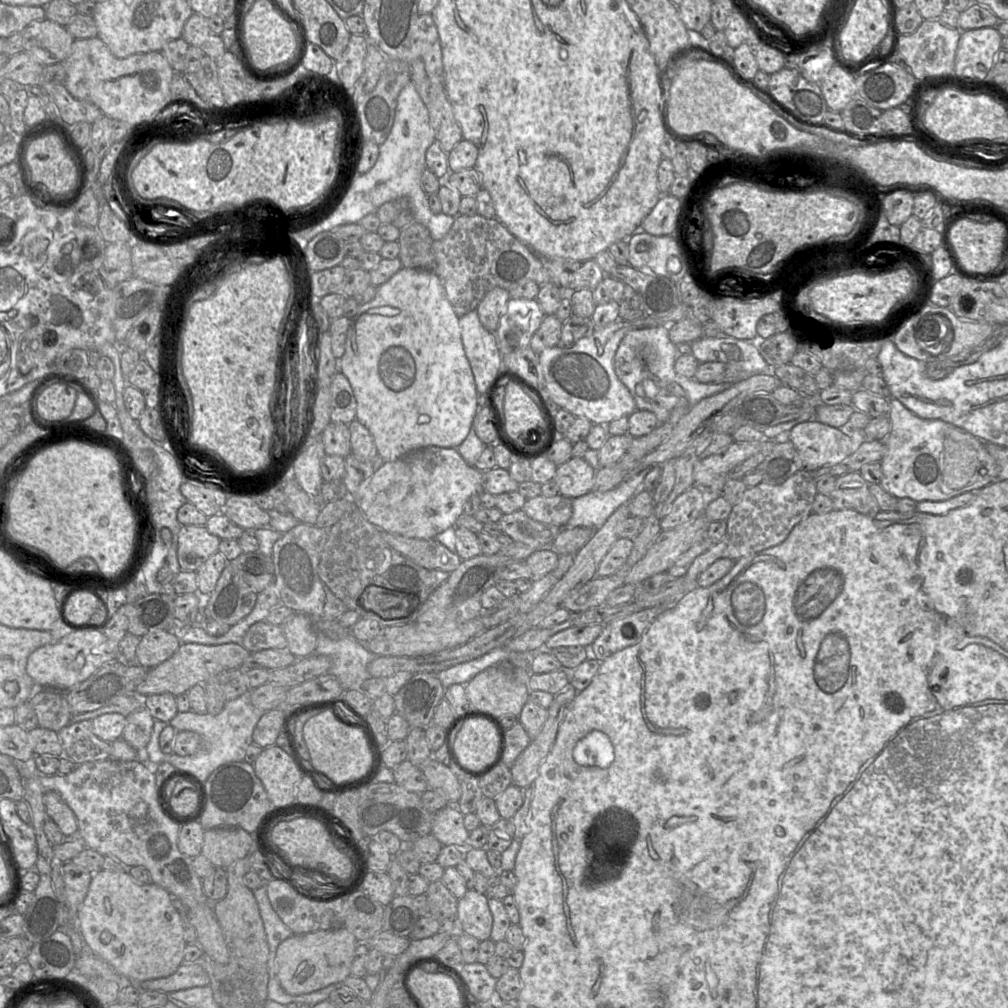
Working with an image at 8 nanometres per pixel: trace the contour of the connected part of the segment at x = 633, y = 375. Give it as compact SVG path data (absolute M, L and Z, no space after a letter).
M657 325L630 330L621 340L614 357L614 369L632 394L637 410L654 413L665 423L676 407L692 407L702 399L717 394L732 384L700 383L675 371L676 345L670 340L668 326Z

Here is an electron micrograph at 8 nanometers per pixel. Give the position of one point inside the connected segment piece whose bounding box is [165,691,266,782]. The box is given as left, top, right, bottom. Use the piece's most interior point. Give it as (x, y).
(226, 736)

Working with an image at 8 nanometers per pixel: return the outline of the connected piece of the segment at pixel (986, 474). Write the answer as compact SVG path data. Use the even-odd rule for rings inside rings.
M890 397L888 418L891 431L885 439L886 453L880 465L880 486L896 498L941 501L968 491L978 491L998 479L998 465L986 449L986 443L966 430L938 419L923 419L912 413L899 400Z

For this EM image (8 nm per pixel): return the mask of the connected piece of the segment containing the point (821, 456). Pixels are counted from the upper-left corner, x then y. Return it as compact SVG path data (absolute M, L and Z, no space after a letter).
M815 418L809 421L799 423L795 427L793 427L788 433L788 439L793 443L796 451L798 452L803 463L803 468L808 471L816 470L825 465L845 463L847 458L855 451L857 445L860 442L872 441L864 439L864 429L863 430L851 429L848 427L848 422L847 428L836 428L821 423L817 421Z

